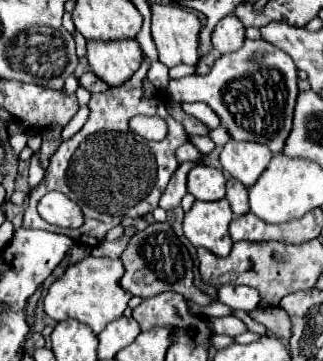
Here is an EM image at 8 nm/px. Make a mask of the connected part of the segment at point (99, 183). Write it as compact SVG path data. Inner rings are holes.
M143 57L141 67L133 75L133 79L125 81L119 87L91 95L87 103L89 107L87 123L69 141L63 141L57 153L51 157L51 165L45 171L45 179L29 195L29 207L25 209L21 227L51 229L61 233L59 227L45 223L37 213L37 203L43 195L47 195L49 191L61 191L71 201L75 201L85 215L85 223L79 229L63 229L63 233L67 233L71 239L75 239L81 245L95 247L97 243L103 241L109 229L119 225L123 217L133 217L133 219L143 217L159 205L159 197L163 195L171 175L179 165L179 161L175 159L175 151L177 147L187 143L187 133L181 127L181 123L169 115L165 107L165 99L161 95L153 95L151 99L145 99L143 77L147 75L147 69L149 69L149 61ZM135 115L165 119L169 127L167 137L163 141L149 141L139 137L137 133L131 133L129 119Z

